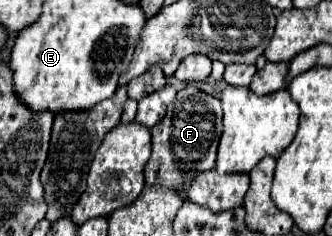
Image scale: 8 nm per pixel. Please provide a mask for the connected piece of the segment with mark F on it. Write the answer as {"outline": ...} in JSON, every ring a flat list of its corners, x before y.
{"outline":[[188,83,176,93,176,99,166,109,166,117,150,129,152,155,144,167,148,185,160,185,184,195,190,179,202,171,210,171,216,161,216,149,222,135,222,107,212,95,206,95]]}

